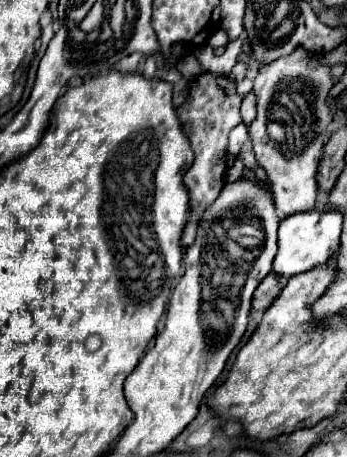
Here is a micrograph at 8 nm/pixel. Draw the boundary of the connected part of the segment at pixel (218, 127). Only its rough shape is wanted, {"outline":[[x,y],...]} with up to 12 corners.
{"outline":[[201,73],[177,109],[194,161],[185,175],[195,241],[225,187],[227,141],[241,123],[231,77]]}

